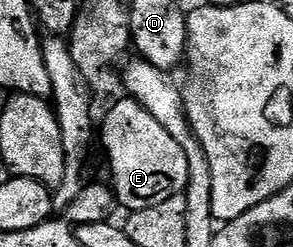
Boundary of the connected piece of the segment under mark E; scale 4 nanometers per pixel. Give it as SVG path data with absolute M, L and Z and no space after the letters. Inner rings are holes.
M125 100L116 102L107 111L102 129L100 125L100 149L102 145L110 164L113 194L117 204L121 208L123 205L126 211L156 207L156 203L164 203L164 199L172 199L172 195L185 190L188 159L180 143L176 143L176 139L172 139L172 135L168 135L138 101Z

